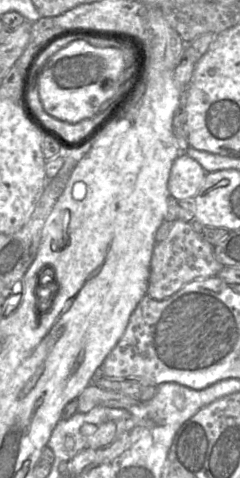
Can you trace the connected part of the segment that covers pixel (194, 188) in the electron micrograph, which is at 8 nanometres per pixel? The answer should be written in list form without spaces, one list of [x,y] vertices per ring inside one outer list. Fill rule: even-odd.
[[[181,153],[174,160],[167,187],[170,195],[177,200],[194,198],[203,185],[206,171],[194,159]]]

